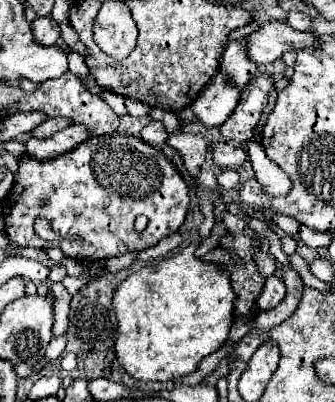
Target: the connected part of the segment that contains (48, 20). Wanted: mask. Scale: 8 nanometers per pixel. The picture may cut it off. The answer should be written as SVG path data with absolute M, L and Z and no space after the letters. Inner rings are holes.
M44 16L44 18L36 18L32 24L32 34L34 40L42 46L52 46L58 38L60 38L60 30L58 24L52 20L52 16Z

